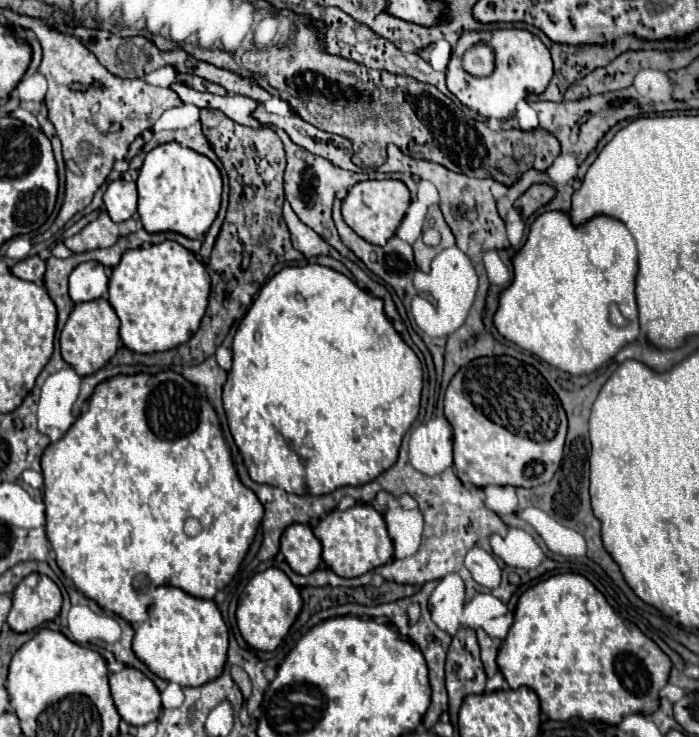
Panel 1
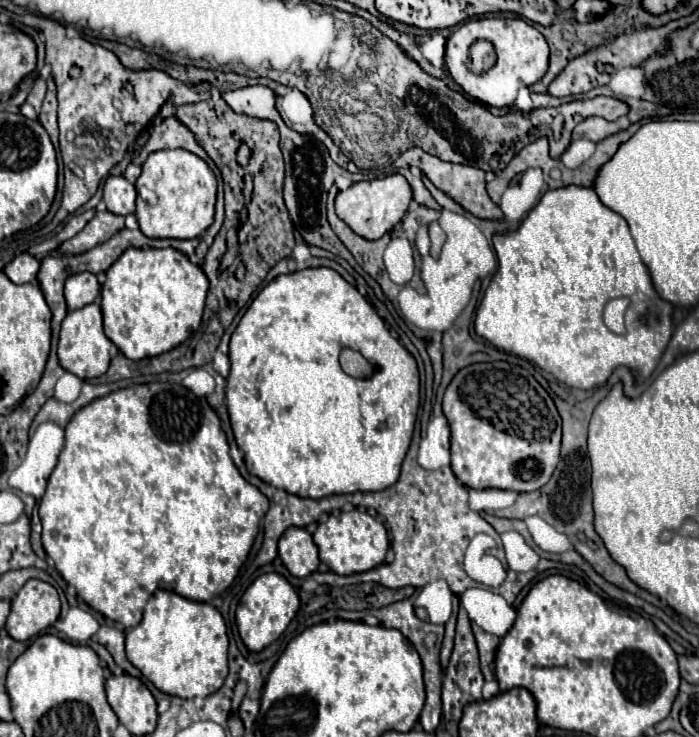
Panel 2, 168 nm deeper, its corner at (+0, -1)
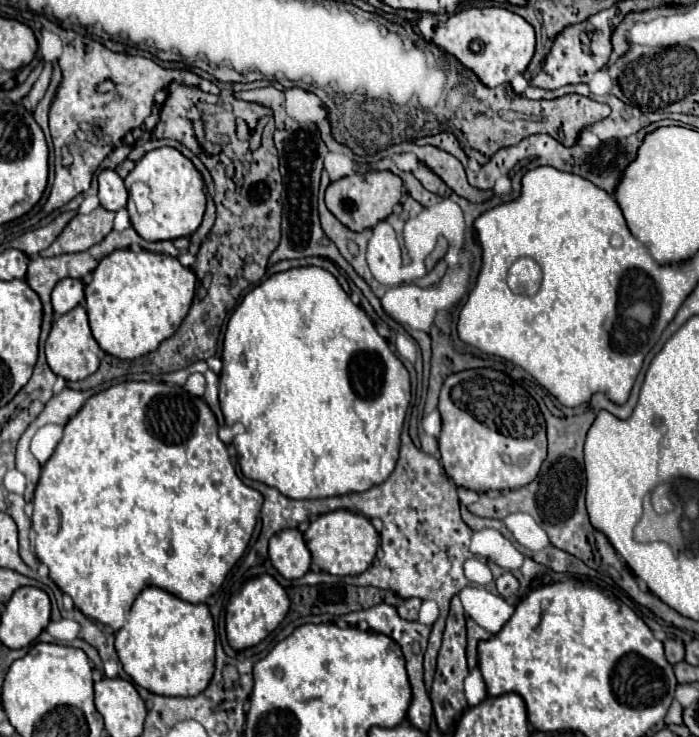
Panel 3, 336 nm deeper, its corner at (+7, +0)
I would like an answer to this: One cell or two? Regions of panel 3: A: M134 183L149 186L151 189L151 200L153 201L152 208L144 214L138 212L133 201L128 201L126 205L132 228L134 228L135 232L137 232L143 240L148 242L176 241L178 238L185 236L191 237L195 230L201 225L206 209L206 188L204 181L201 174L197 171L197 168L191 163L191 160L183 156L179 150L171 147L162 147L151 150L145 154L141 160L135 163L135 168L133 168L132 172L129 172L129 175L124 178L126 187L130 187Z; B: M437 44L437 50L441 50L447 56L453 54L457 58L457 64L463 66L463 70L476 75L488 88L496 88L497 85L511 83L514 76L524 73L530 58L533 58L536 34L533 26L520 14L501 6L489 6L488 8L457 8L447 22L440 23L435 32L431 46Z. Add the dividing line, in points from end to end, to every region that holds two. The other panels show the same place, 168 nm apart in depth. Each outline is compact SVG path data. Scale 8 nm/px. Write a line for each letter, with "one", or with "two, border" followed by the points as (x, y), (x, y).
A: one
B: one

